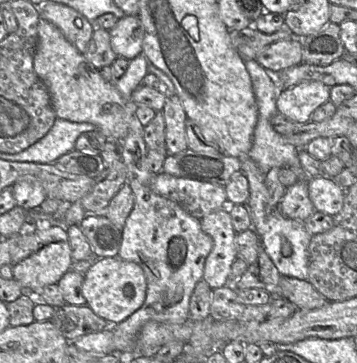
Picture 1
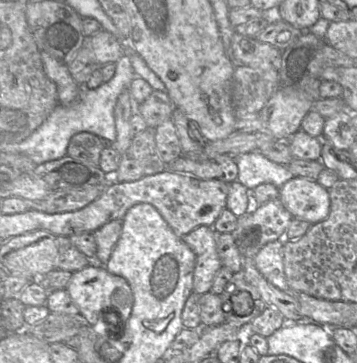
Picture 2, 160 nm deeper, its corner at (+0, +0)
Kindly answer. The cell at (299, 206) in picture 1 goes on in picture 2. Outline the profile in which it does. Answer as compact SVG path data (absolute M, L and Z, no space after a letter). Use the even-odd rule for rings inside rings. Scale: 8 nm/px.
M274 199L260 205L254 212L246 212L238 217L237 227L231 234L241 254L244 257L254 257L267 243L284 239L284 232L292 219L293 216L285 209L281 201Z

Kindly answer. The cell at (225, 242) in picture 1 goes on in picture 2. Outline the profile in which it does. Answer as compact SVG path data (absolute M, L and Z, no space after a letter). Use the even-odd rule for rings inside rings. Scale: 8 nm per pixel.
M200 226L182 237L196 256L193 291L200 295L210 292L214 276L222 267L216 241L215 230L210 226Z

